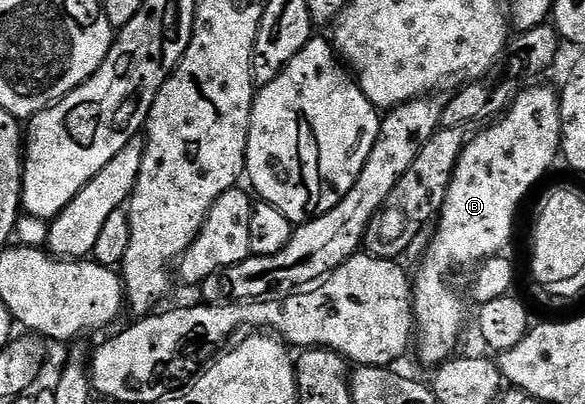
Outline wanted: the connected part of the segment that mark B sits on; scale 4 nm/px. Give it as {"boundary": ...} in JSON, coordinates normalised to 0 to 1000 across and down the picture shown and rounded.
{"boundary":[[[899,218],[879,248],[879,260],[872,267],[872,280],[867,282],[860,297],[846,302],[839,317],[826,322],[819,337],[805,334],[797,349],[797,361],[786,391],[779,401],[779,421],[773,431],[773,450],[766,460],[766,480],[759,490],[759,510],[756,522],[745,537],[745,557],[749,567],[742,574],[742,587],[735,594],[735,616],[728,624],[728,636],[721,644],[721,656],[715,663],[715,676],[706,676],[704,683],[704,750],[708,757],[708,807],[711,814],[711,871],[715,861],[715,881],[725,899],[735,901],[733,906],[747,906],[757,901],[759,894],[771,889],[785,869],[783,839],[790,832],[790,809],[797,802],[797,762],[790,755],[790,743],[783,735],[779,715],[769,705],[769,671],[774,663],[797,663],[815,658],[827,644],[836,644],[838,636],[863,626],[865,611],[872,604],[872,592],[879,584],[879,542],[885,535],[885,512],[892,505],[892,493],[904,480],[906,465],[913,465],[926,446],[926,433],[938,421],[947,406],[947,394],[956,394],[957,369],[961,364],[961,252],[952,225],[947,228],[940,218]]]}

